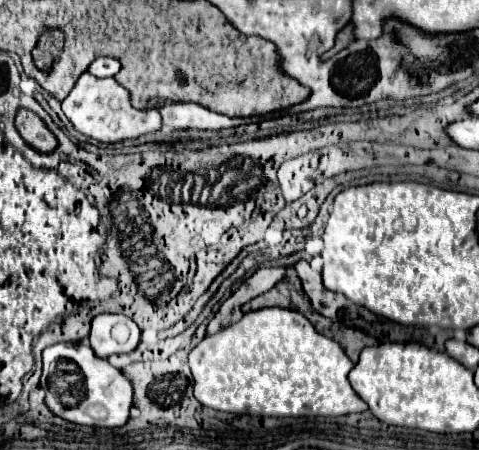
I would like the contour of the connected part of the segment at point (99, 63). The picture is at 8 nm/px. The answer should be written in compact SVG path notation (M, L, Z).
M98 57L94 63L88 67L88 73L94 73L96 77L114 77L120 69L120 63L112 57Z

